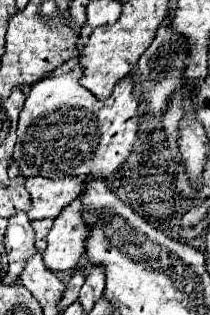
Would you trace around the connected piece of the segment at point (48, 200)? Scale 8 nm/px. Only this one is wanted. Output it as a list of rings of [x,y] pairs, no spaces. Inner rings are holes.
[[[28,177],[26,189],[32,197],[32,207],[28,217],[46,219],[58,217],[60,211],[70,205],[82,191],[88,177],[66,177],[66,179],[46,179],[46,177]]]

